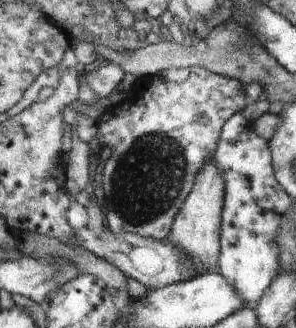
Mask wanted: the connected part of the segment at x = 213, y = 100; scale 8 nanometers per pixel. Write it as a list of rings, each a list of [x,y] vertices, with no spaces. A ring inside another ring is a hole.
[[[189,67],[189,70],[190,74],[188,78],[182,83],[163,80],[161,75],[138,78],[133,88],[127,92],[128,96],[118,105],[108,109],[98,120],[102,142],[104,145],[111,146],[114,151],[114,156],[110,158],[108,168],[106,168],[106,184],[104,184],[104,186],[106,186],[106,198],[108,198],[107,224],[110,224],[110,228],[112,228],[114,232],[118,232],[118,234],[122,234],[122,232],[136,233],[140,236],[146,236],[146,238],[153,238],[159,241],[166,241],[171,238],[174,221],[182,210],[184,199],[190,194],[194,186],[196,173],[202,170],[204,164],[216,154],[218,140],[221,139],[221,132],[224,130],[225,124],[233,115],[236,115],[236,112],[240,113],[240,110],[242,110],[244,104],[246,104],[244,84],[238,82],[238,79],[226,78],[226,76],[210,72],[209,69],[204,67]]]

